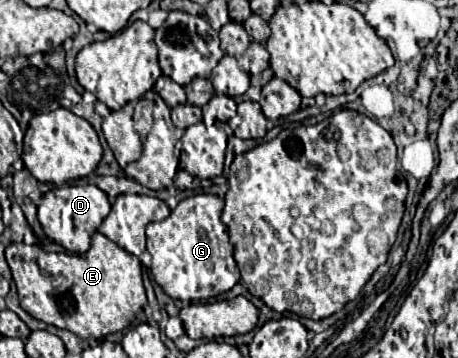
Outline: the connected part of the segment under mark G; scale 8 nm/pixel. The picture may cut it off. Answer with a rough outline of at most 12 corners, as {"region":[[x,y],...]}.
{"region":[[199,194],[147,226],[163,292],[199,302],[239,282],[223,200]]}

